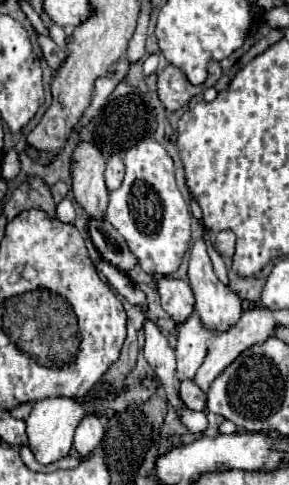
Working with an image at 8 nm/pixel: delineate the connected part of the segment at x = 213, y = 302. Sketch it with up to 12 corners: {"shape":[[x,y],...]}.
{"shape":[[206,243],[190,249],[194,311],[214,333],[242,315],[238,295],[214,275]]}

